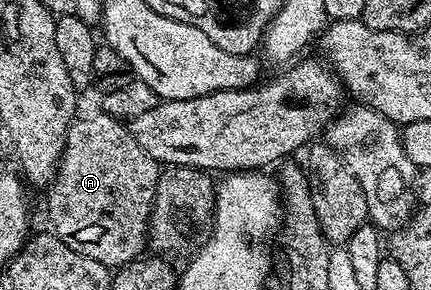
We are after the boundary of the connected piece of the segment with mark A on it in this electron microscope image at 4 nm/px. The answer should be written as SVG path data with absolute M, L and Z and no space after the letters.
M96 114L74 119L65 135L65 149L57 164L57 174L47 189L52 235L59 237L71 250L95 258L95 262L116 270L138 259L146 251L149 239L149 216L152 214L157 180L162 169L156 160L135 142L128 127L113 116Z

